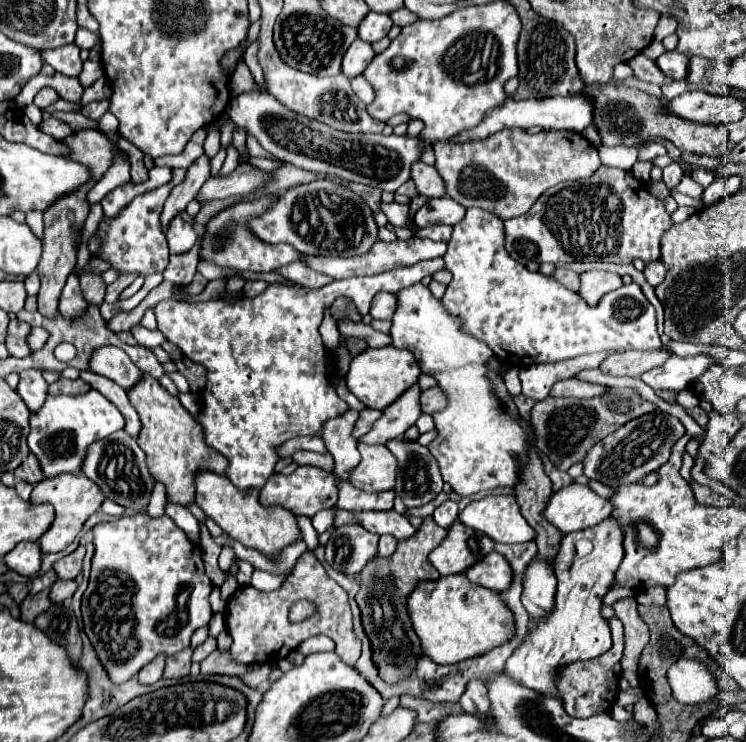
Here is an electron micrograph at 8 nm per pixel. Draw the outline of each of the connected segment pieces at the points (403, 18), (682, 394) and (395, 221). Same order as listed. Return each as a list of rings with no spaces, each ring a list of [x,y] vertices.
[[[402,7],[402,9],[398,9],[398,11],[392,11],[392,13],[390,13],[390,17],[392,17],[394,25],[398,25],[398,27],[404,27],[404,25],[414,23],[414,21],[418,19],[418,15],[410,13],[406,7]]]
[[[682,389],[682,391],[678,391],[676,393],[676,397],[674,397],[674,401],[680,405],[680,407],[684,407],[684,409],[690,409],[690,407],[696,407],[700,401],[698,401],[698,397],[690,391],[690,389]]]
[[[392,201],[392,203],[380,203],[380,209],[388,215],[388,221],[390,221],[394,227],[410,225],[410,219],[408,219],[408,205],[400,205],[400,203]]]

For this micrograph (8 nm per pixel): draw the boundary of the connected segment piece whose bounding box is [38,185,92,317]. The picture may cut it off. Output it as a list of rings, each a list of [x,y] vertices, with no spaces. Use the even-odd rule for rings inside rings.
[[[86,185],[84,189],[72,193],[72,197],[64,197],[56,205],[52,205],[52,209],[44,211],[44,253],[42,253],[42,259],[38,265],[40,279],[42,279],[42,287],[38,293],[38,311],[44,317],[56,315],[64,281],[68,279],[68,275],[72,273],[72,269],[76,265],[76,233],[84,225],[86,215],[90,211],[90,207],[86,203],[86,193],[90,187],[92,185]]]

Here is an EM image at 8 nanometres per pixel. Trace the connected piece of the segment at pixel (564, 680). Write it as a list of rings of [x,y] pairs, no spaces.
[[[612,617],[608,623],[612,629],[612,649],[600,657],[594,657],[592,661],[576,661],[576,665],[570,665],[568,669],[564,669],[564,673],[560,673],[560,697],[570,717],[586,719],[598,713],[608,713],[608,709],[612,709],[612,705],[616,703],[620,659],[624,651],[624,629],[616,617]]]

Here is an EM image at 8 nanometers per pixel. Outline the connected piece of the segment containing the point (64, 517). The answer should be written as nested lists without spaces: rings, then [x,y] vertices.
[[[62,473],[58,477],[42,479],[40,485],[34,487],[30,501],[32,503],[52,503],[52,507],[56,509],[54,523],[50,525],[50,529],[42,535],[42,539],[38,543],[40,543],[42,553],[58,553],[74,541],[74,537],[84,527],[86,519],[100,509],[104,495],[102,495],[100,487],[94,481],[90,481],[88,477],[84,477],[82,473],[76,473],[76,475],[74,473]]]

